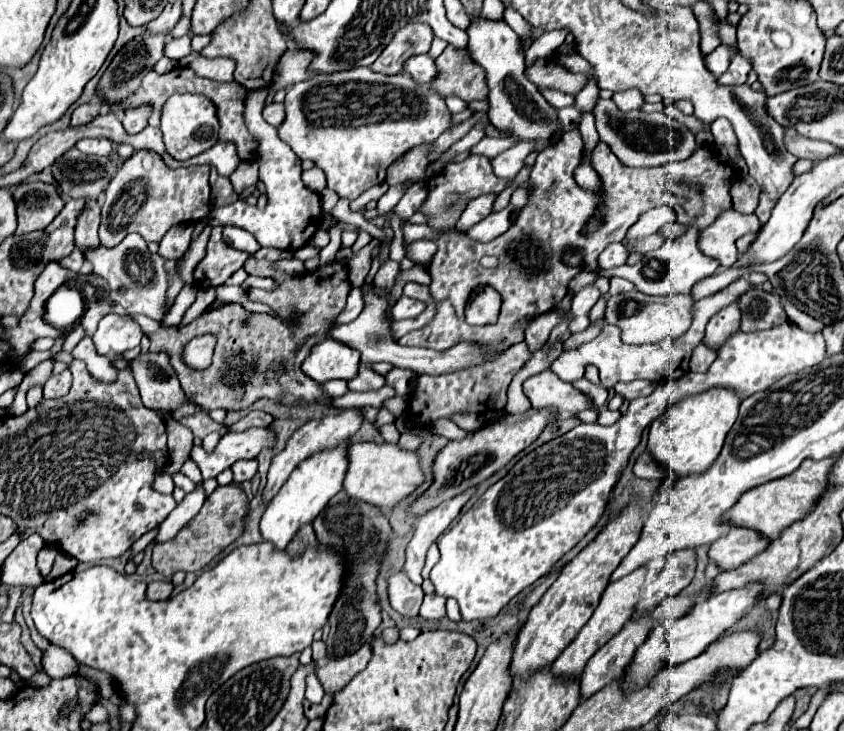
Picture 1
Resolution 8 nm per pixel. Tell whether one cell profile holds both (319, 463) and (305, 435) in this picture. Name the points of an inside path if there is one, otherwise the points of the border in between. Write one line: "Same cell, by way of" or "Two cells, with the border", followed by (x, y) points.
Two cells, with the border (285, 483), (290, 474), (302, 462), (311, 458), (314, 454), (320, 453), (322, 450), (334, 449), (336, 446), (341, 446), (344, 442), (348, 442)

